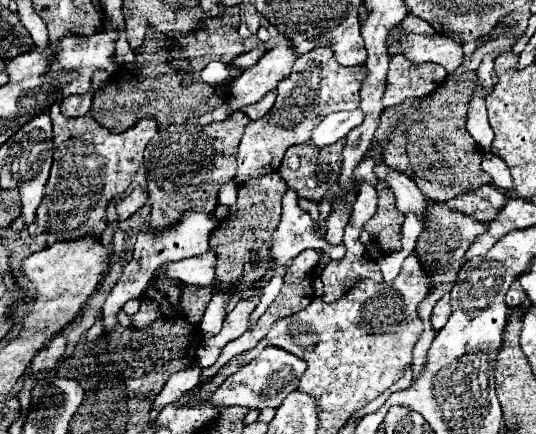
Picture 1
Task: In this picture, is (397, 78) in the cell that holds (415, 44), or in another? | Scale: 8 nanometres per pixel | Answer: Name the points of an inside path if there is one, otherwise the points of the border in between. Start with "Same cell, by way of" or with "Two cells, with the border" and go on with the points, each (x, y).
Two cells, with the border (390, 57), (392, 55), (402, 54), (405, 55), (409, 60), (412, 60), (414, 63), (417, 64), (423, 62), (432, 62), (441, 65), (449, 74)

